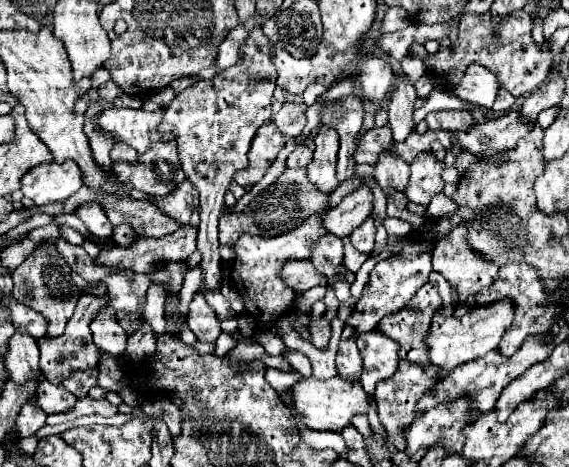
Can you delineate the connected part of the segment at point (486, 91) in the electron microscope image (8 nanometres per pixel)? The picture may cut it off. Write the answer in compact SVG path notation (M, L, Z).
M473 63L467 67L459 85L451 93L457 95L461 101L489 109L499 89L501 89L501 83L493 77L493 73L489 73L489 69Z

